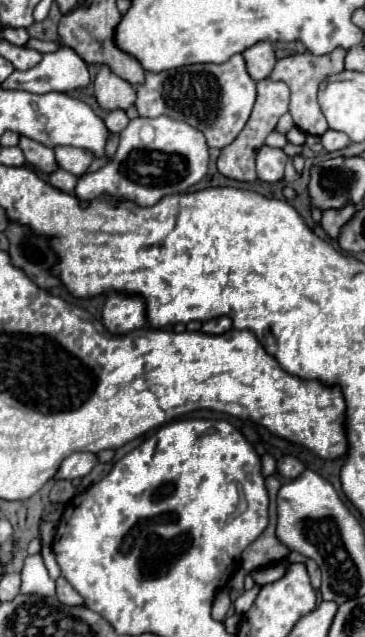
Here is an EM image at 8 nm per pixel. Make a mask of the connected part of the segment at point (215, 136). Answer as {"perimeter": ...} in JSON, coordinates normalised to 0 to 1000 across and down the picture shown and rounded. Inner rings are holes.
{"perimeter":[[[638,86],[605,102],[507,102],[441,115],[397,115],[397,127],[375,137],[370,168],[386,184],[468,184],[507,190],[556,206],[567,228],[611,234],[644,221],[671,199],[693,162],[699,162],[699,127],[671,108],[666,86]]]}

